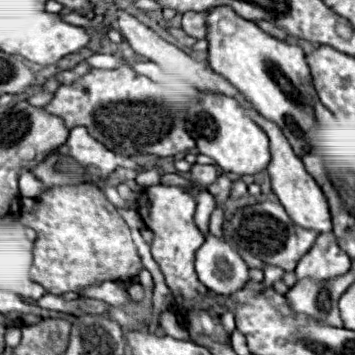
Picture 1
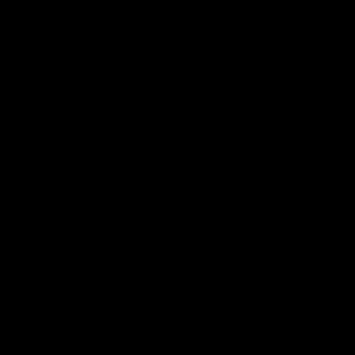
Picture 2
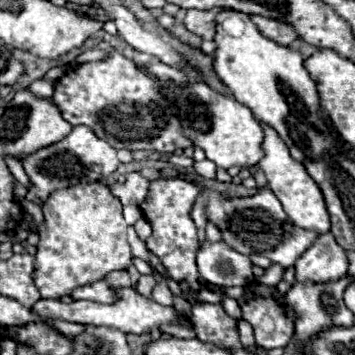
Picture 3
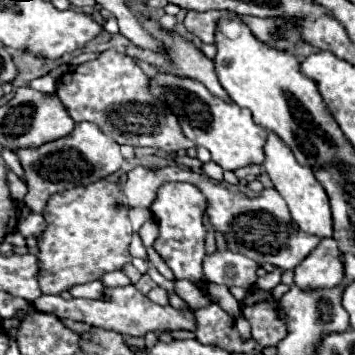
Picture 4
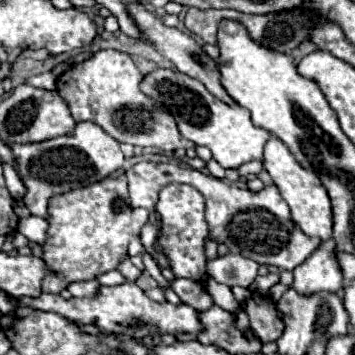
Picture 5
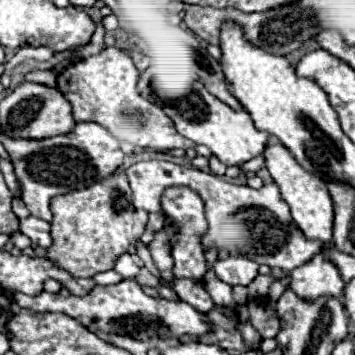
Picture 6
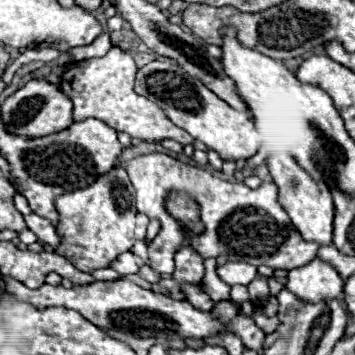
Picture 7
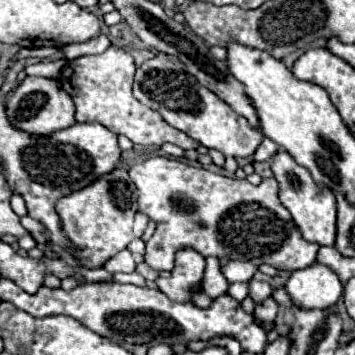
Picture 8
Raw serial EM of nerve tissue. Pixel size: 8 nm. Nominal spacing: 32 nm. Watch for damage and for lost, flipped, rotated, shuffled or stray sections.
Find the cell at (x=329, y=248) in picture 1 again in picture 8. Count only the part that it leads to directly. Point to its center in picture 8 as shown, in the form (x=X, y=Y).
(x=318, y=288)

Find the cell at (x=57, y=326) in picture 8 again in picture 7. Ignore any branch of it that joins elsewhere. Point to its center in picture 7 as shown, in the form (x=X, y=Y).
(x=59, y=333)

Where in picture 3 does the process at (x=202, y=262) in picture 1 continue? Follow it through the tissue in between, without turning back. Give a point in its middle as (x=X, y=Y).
(x=219, y=263)

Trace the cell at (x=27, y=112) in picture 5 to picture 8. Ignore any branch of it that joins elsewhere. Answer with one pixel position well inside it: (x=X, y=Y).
(x=40, y=107)

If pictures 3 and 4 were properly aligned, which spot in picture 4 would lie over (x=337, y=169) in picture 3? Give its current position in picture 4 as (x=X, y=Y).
(x=341, y=171)

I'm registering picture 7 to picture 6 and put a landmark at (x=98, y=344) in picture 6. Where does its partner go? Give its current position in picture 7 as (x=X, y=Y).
(x=99, y=338)

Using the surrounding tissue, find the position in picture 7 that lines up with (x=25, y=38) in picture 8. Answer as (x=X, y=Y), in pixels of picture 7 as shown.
(x=32, y=40)

